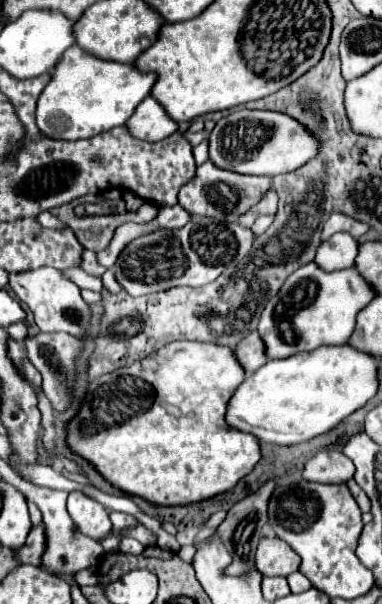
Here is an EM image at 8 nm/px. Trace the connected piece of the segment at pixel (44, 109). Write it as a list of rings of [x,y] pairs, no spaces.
[[[76,44],[70,46],[52,70],[52,78],[36,104],[36,126],[56,140],[80,140],[124,126],[134,108],[150,94],[156,74],[140,72],[132,64],[98,60]]]

